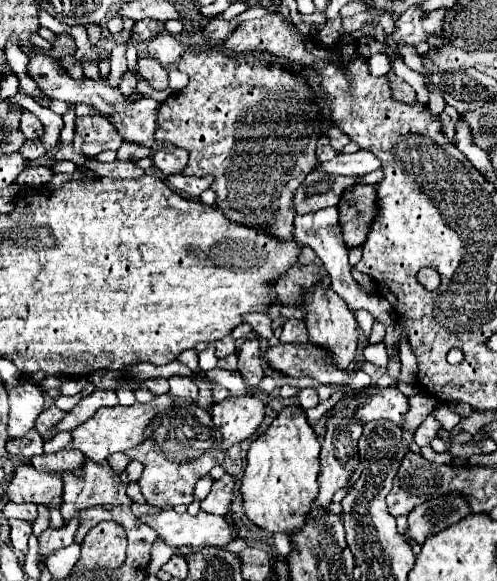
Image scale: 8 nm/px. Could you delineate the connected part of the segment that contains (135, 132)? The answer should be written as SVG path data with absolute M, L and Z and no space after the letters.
M30 52L30 62L28 62L28 72L30 76L36 80L36 84L40 86L40 90L48 96L48 98L56 98L56 100L64 100L70 104L88 104L96 110L96 114L104 116L108 122L112 122L112 126L118 130L118 134L122 136L124 142L134 142L140 144L144 148L152 148L154 146L154 130L156 130L156 116L158 116L158 102L152 98L142 98L134 104L130 104L128 100L124 100L124 96L120 94L118 88L108 86L106 80L92 80L92 78L84 78L84 80L74 80L68 72L60 70L56 66L54 58L48 58L42 52Z

